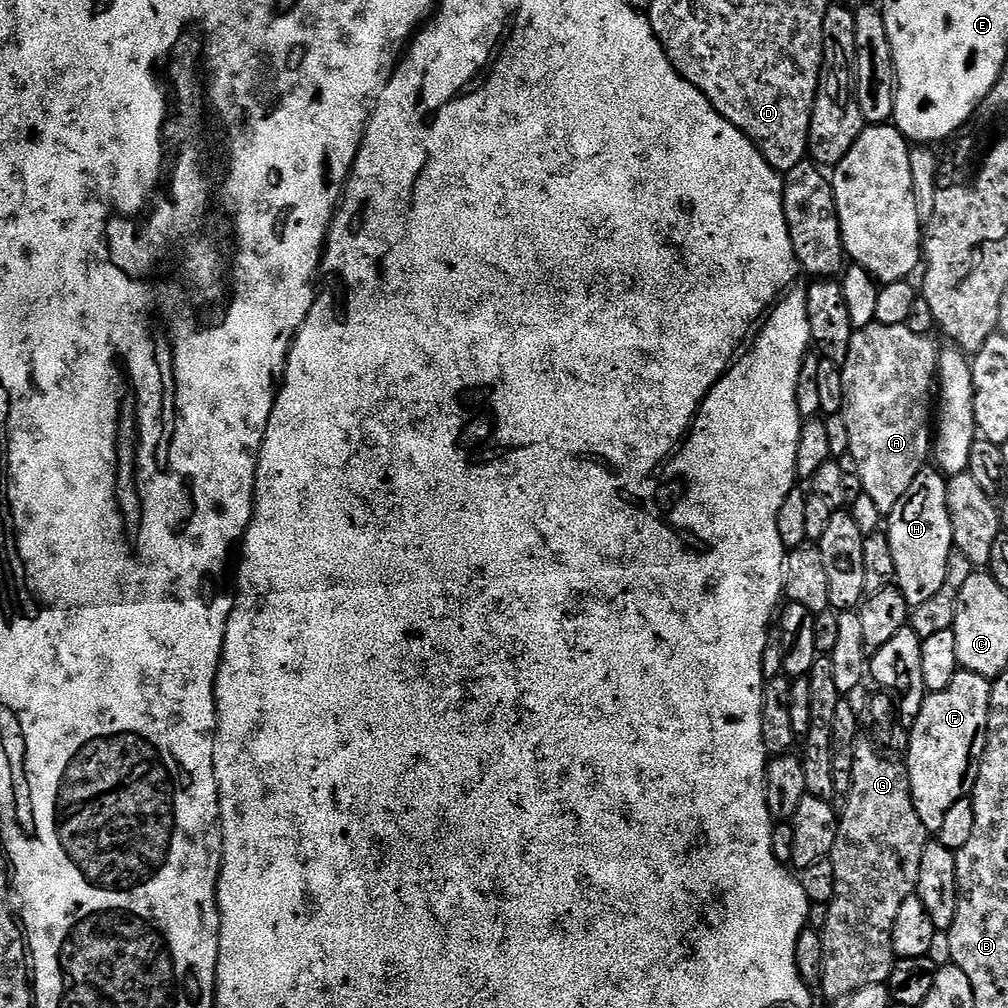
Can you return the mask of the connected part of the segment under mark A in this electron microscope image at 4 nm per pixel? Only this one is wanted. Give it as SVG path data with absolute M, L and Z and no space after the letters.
M871 324L853 331L850 354L846 354L846 362L842 366L842 390L844 391L844 411L842 414L846 418L846 430L850 434L850 446L848 447L850 460L856 463L854 472L860 478L862 492L869 496L882 514L892 512L894 506L898 506L902 494L906 494L906 490L910 490L910 482L914 482L914 478L918 478L918 474L930 460L930 449L934 444L934 428L930 421L934 416L934 381L938 376L938 348L935 348L930 341L932 340L928 336L912 333L907 324L899 324L898 326Z

